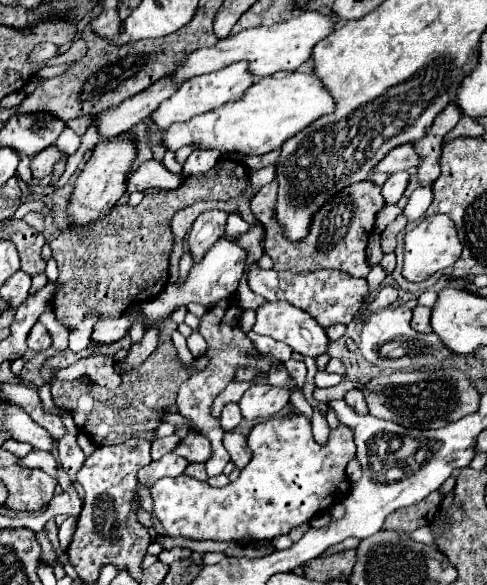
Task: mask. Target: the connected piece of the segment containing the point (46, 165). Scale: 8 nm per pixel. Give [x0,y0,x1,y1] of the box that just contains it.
[30,146,62,180]

